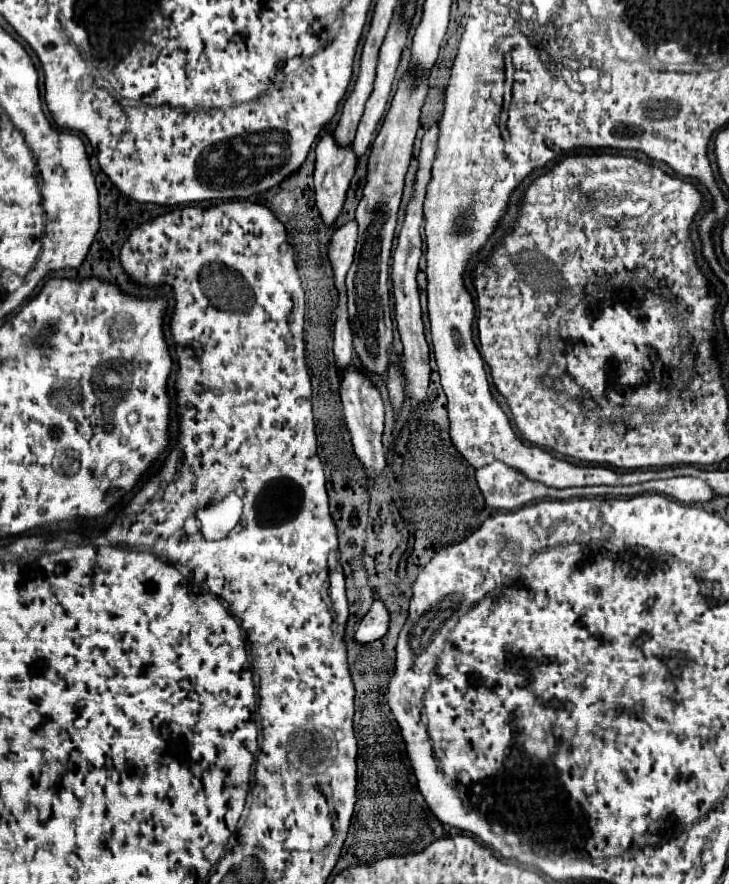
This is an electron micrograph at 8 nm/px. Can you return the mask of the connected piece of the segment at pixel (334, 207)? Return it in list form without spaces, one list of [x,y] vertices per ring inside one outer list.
[[[324,135],[320,139],[320,143],[316,145],[316,169],[314,169],[314,199],[316,199],[316,207],[318,213],[324,221],[326,227],[332,227],[342,211],[342,205],[346,201],[346,191],[350,187],[350,179],[354,175],[356,169],[356,159],[354,159],[354,151],[352,147],[344,147],[340,149],[334,141],[332,135]]]

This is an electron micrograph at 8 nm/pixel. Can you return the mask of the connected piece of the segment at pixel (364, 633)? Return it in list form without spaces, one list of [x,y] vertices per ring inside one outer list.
[[[374,601],[372,609],[366,613],[366,617],[358,623],[354,631],[354,637],[352,637],[354,643],[368,645],[368,643],[382,639],[388,631],[388,621],[390,621],[390,615],[386,607],[382,605],[382,601]]]

